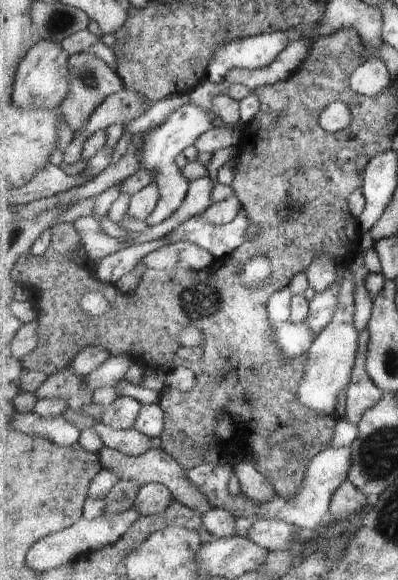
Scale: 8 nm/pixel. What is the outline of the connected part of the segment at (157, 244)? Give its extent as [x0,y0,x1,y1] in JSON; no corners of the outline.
[93,238,169,283]

